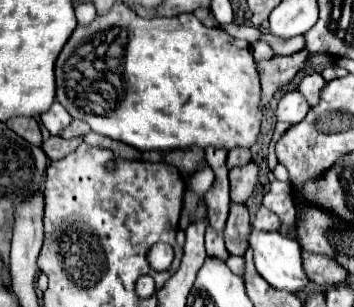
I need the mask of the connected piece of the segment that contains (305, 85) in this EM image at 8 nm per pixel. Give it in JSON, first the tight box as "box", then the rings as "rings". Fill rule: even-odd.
{"box":[298,72,326,106],"rings":[[[312,72],[312,74],[308,74],[308,76],[302,78],[302,82],[298,84],[298,92],[306,98],[306,102],[308,102],[310,106],[314,106],[314,104],[318,102],[318,96],[320,96],[320,90],[322,90],[324,84],[326,84],[326,82],[324,82],[324,78],[320,76],[320,72]]]}

